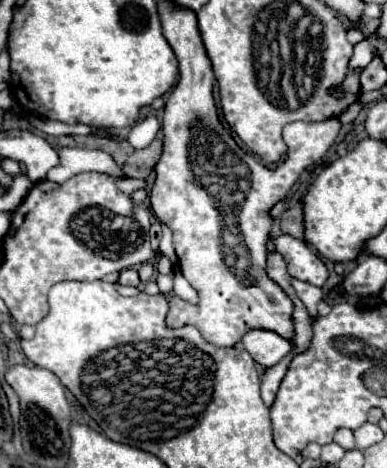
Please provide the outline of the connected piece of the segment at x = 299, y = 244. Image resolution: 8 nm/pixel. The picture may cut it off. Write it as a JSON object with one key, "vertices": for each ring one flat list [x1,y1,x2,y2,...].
{"vertices":[[290,235,276,237,276,249,288,265,288,273,300,281,322,287,328,279,328,269,324,261,308,247,308,243,294,239]]}

